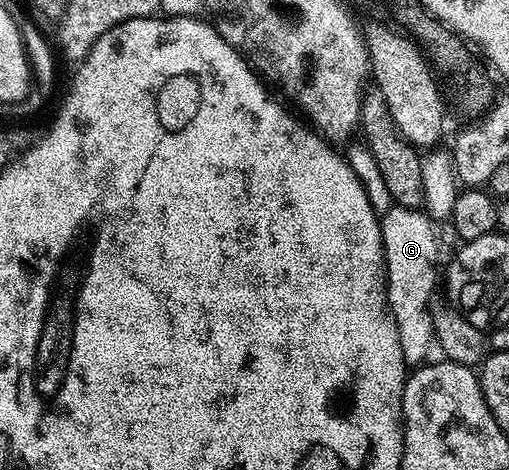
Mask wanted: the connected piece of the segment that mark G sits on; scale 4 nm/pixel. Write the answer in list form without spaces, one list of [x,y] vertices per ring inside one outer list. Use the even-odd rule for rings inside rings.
[[[394,206],[380,216],[388,308],[398,326],[398,342],[402,342],[402,358],[408,366],[423,365],[429,359],[428,351],[434,348],[430,305],[436,288],[436,255],[440,252],[435,227],[427,211],[417,208]]]

